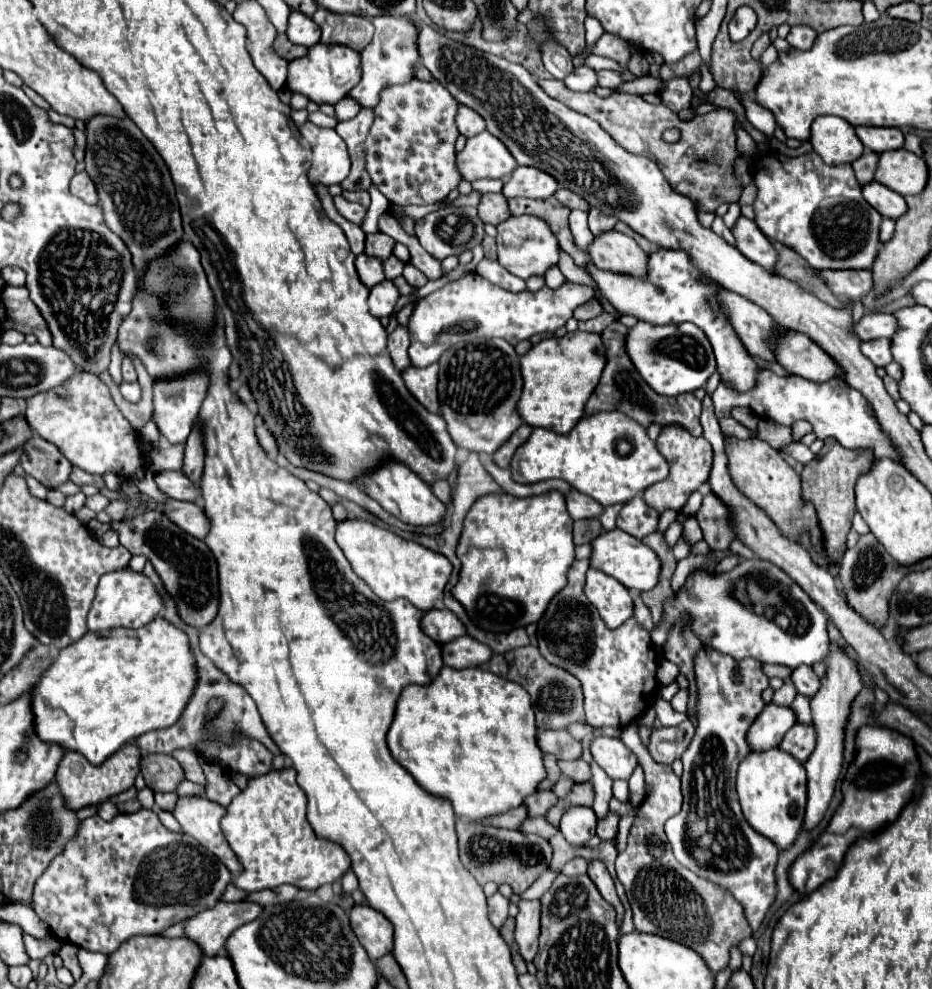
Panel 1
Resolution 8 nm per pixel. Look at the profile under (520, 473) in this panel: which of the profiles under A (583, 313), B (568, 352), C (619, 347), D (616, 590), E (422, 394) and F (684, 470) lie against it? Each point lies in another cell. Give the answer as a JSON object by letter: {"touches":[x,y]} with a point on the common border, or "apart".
{"A":"apart","B":{"touches":[555,431]},"C":{"touches":[619,412]},"D":"apart","E":"apart","F":{"touches":[667,464]}}

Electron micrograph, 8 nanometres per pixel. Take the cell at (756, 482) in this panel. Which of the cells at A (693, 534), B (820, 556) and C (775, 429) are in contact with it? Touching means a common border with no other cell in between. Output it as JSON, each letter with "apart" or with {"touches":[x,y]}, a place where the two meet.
{"A":"apart","B":{"touches":[816,519]},"C":{"touches":[769,444]}}

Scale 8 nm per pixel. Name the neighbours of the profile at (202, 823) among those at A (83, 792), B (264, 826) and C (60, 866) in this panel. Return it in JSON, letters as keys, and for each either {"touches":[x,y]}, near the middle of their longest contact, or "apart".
{"A":"apart","B":{"touches":[229,844]},"C":{"touches":[208,851]}}

